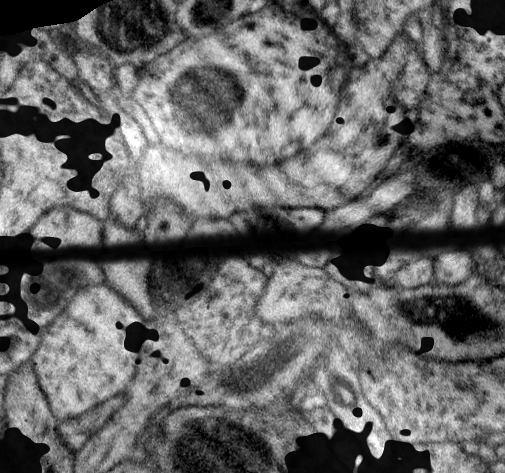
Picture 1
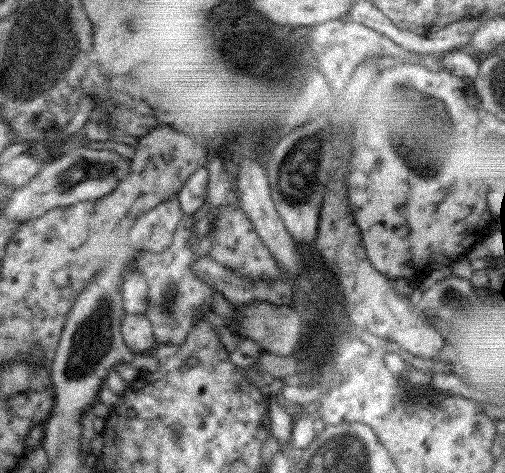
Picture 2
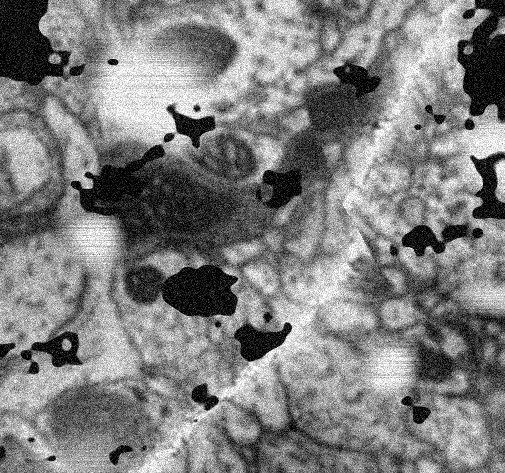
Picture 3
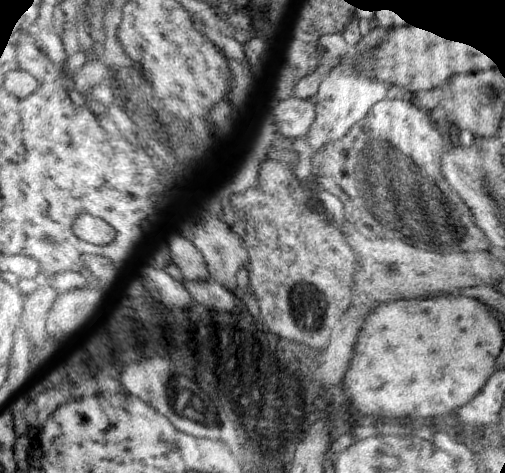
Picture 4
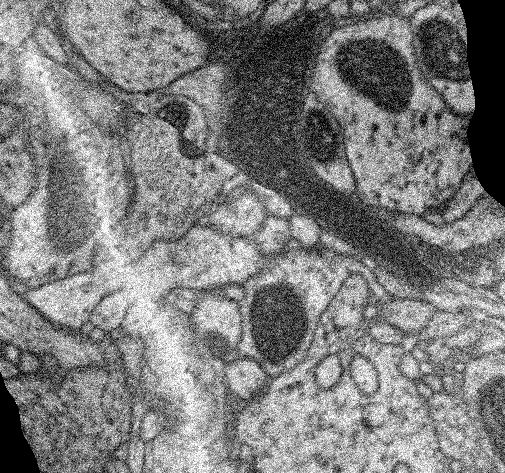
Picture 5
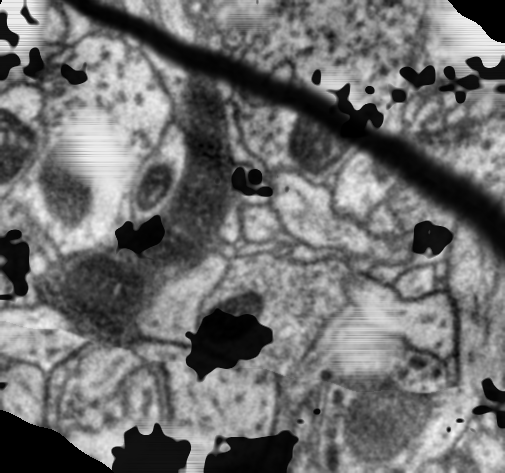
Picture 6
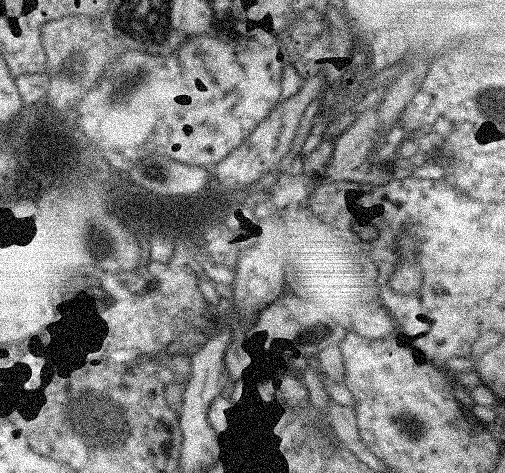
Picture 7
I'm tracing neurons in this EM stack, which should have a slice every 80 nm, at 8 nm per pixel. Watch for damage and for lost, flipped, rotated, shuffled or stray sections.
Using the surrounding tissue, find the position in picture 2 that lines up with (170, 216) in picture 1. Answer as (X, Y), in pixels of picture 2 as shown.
(341, 48)

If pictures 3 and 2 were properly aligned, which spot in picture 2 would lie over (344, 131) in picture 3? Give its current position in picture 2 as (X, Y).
(311, 308)

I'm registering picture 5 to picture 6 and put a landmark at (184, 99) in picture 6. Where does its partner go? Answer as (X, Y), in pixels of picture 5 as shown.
(361, 209)

